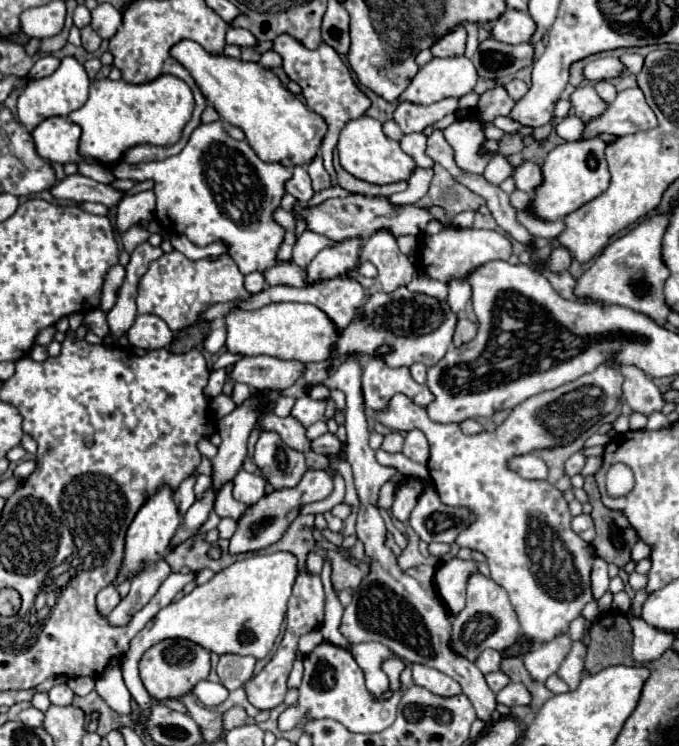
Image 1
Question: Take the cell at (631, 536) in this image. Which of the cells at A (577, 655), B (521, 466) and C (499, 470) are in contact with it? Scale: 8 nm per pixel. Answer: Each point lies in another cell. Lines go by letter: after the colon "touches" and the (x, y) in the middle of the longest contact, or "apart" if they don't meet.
A: apart
B: apart
C: touches (593, 549)

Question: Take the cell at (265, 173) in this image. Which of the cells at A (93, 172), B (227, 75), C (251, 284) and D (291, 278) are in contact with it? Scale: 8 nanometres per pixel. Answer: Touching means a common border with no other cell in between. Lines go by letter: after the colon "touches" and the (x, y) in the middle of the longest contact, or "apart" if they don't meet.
A: touches (112, 173)
B: touches (263, 159)
C: touches (253, 271)
D: touches (271, 267)

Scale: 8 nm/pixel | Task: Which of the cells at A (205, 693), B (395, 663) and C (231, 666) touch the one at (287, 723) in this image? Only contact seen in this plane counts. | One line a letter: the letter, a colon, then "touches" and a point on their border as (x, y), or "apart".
A: apart
B: touches (395, 691)
C: apart

